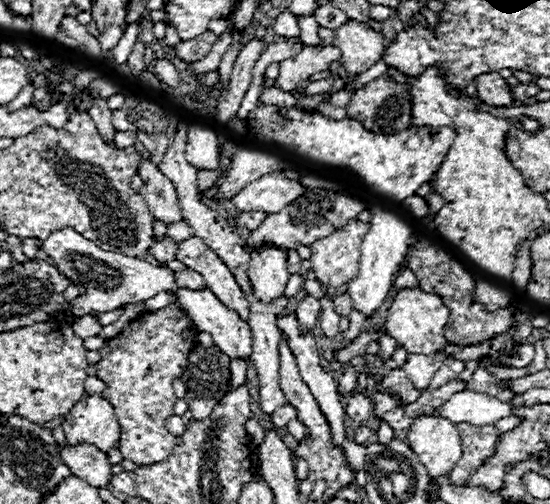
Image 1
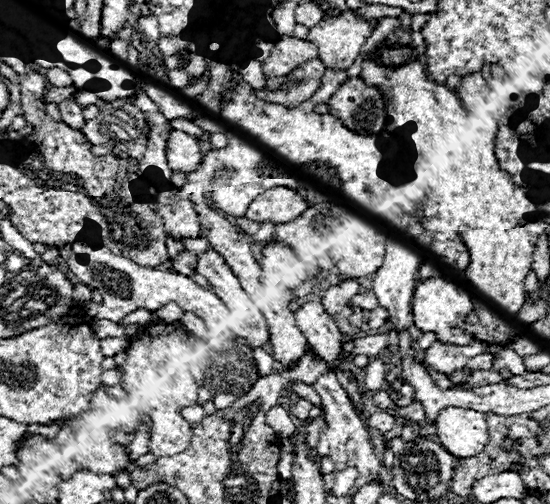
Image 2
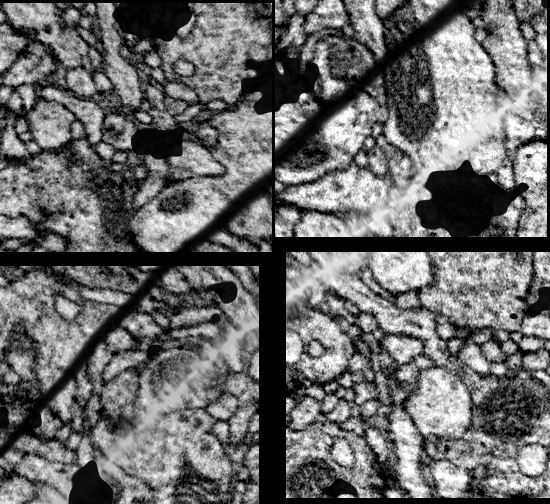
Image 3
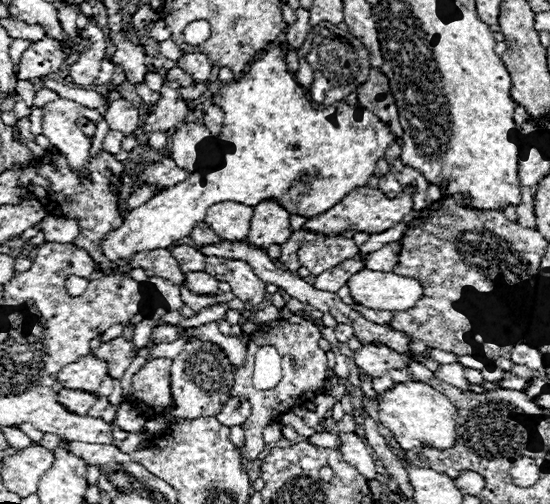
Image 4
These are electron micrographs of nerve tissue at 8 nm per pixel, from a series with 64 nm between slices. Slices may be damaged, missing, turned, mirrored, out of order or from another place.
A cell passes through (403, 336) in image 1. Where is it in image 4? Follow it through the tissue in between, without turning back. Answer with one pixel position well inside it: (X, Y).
(380, 290)

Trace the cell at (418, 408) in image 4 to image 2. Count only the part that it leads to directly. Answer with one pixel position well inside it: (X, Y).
(465, 433)

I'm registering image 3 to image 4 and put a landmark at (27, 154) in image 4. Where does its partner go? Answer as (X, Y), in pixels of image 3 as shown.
(19, 162)

